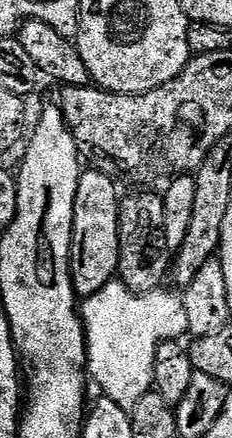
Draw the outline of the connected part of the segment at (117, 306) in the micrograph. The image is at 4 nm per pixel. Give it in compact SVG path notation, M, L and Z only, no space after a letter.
M119 280L107 283L103 290L96 295L87 297L80 306L80 315L86 327L86 354L87 373L100 386L102 393L107 399L125 408L132 408L137 395L132 394L134 387L137 390L149 391L154 384L156 350L168 340L177 341L182 335L186 336L189 331L188 314L183 297L177 293L161 288L156 291L137 294L130 292Z

